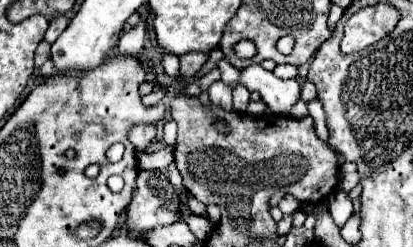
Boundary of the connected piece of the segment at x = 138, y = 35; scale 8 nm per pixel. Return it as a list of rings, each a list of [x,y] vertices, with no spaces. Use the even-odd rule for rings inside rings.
[[[140,18],[140,22],[120,38],[118,52],[130,56],[140,54],[144,50],[144,40],[146,40],[146,18]]]

